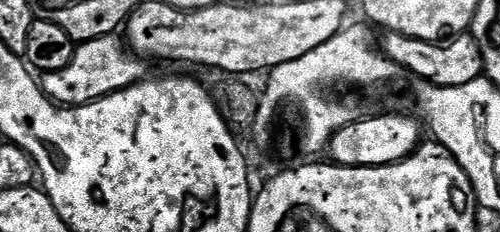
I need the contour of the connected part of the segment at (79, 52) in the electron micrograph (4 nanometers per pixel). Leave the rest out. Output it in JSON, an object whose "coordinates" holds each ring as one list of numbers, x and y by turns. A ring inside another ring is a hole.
{"coordinates":[[110,33,103,37,95,37,86,43,76,44,71,61,68,61,63,69,44,72,39,82,42,91,54,103,62,107,82,107,94,103,96,99,127,89,133,83,140,83,147,75,145,65,146,60,134,54,120,34]]}

